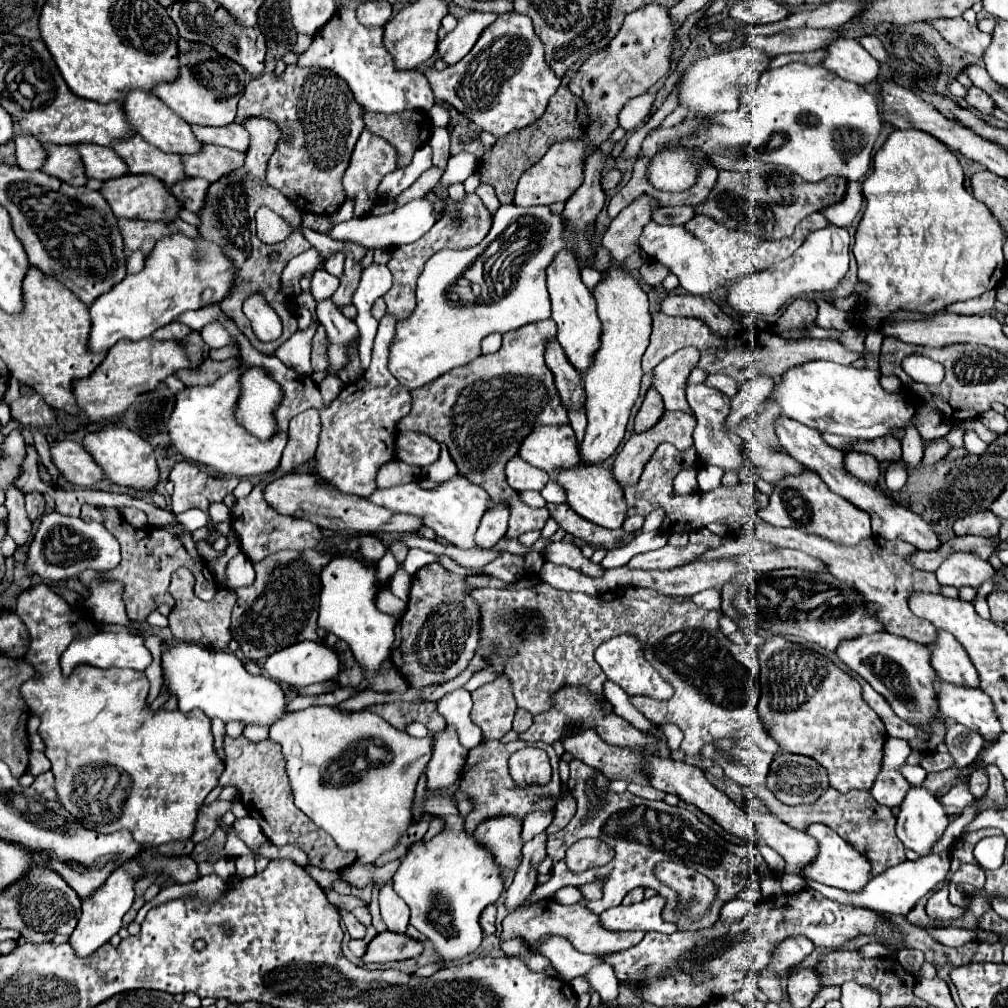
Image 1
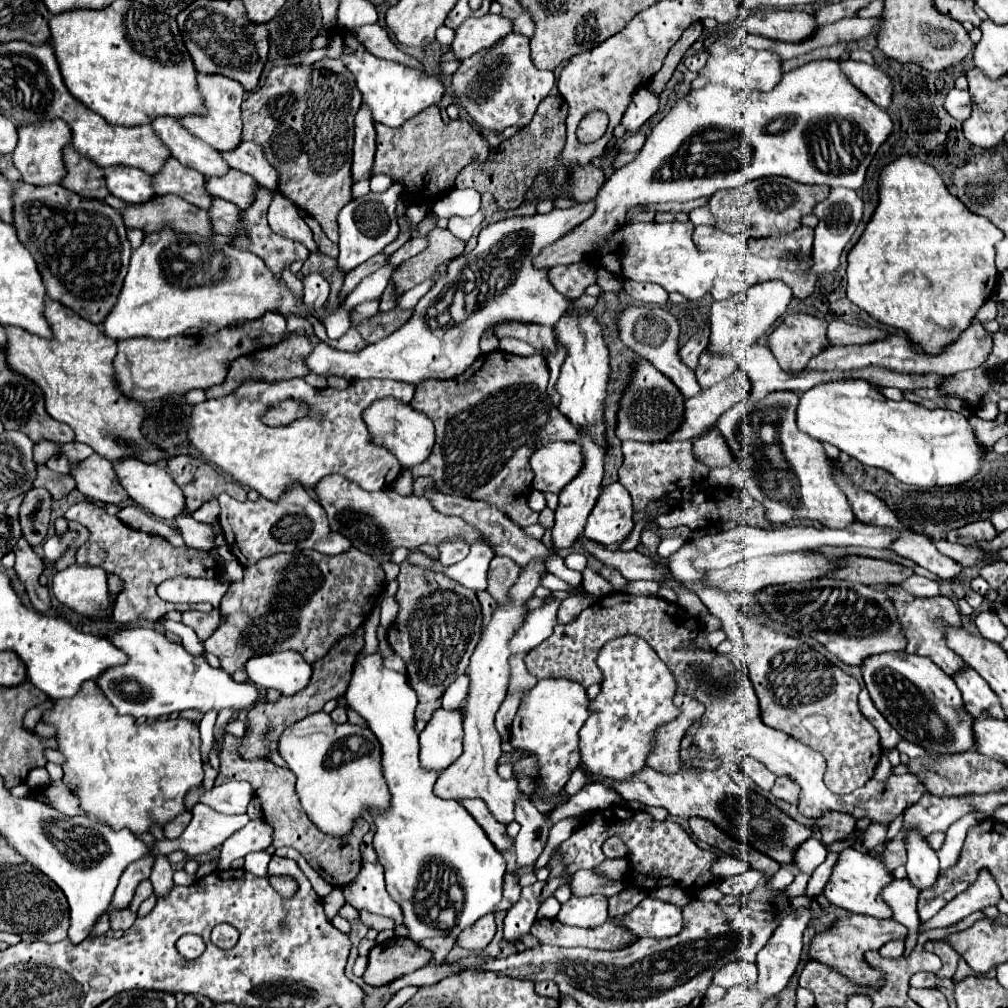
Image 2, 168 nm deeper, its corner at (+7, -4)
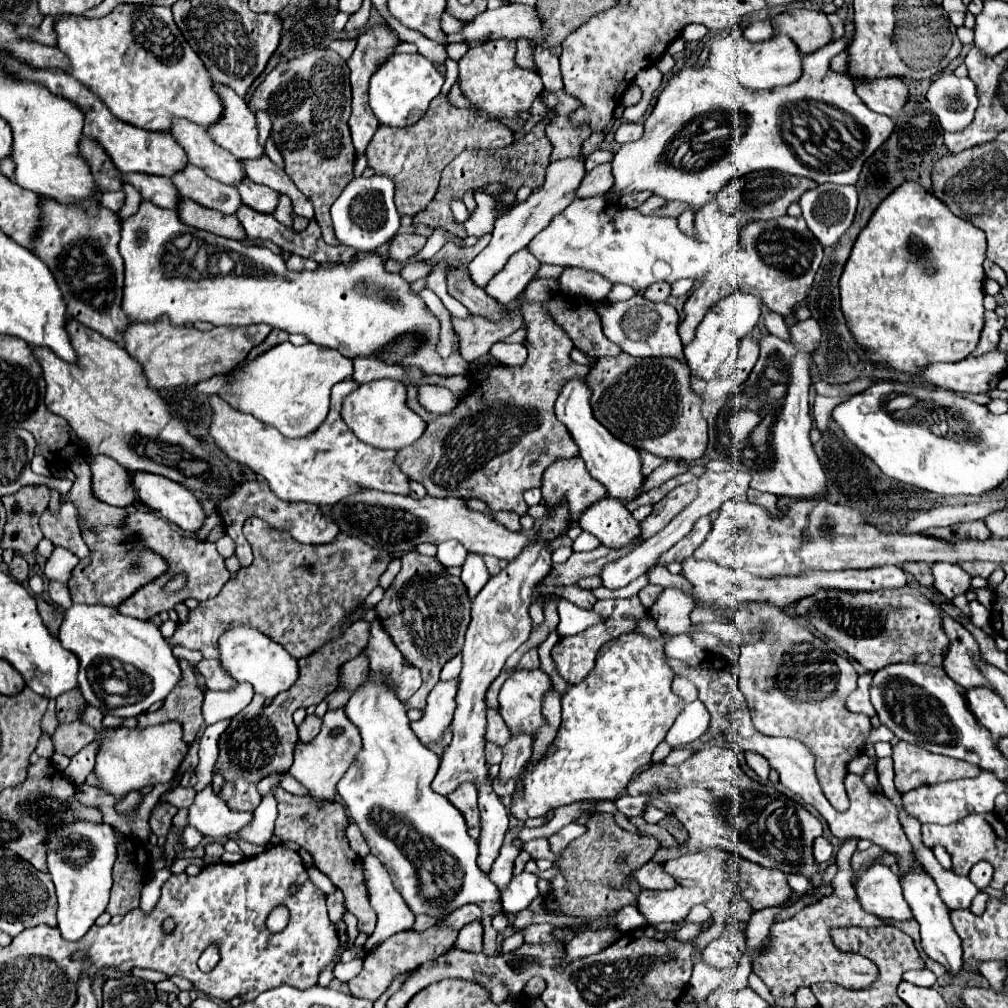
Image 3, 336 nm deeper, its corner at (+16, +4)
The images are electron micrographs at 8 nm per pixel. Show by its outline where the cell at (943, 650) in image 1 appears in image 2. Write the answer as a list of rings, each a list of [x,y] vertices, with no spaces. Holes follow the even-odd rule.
[[[971,667],[961,671],[957,677],[953,677],[961,695],[965,709],[973,717],[993,717],[993,719],[1005,719],[1005,713],[999,705],[999,697],[993,693],[993,689],[987,685],[981,675],[977,675]]]

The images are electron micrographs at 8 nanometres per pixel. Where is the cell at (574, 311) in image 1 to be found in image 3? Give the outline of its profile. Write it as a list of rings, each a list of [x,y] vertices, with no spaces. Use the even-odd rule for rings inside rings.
[[[574,377],[570,381],[564,383],[564,387],[560,389],[560,395],[554,403],[554,413],[558,417],[558,421],[562,421],[572,439],[576,441],[578,449],[580,449],[580,457],[586,463],[586,469],[592,473],[592,477],[598,477],[600,483],[606,485],[608,495],[622,499],[622,501],[632,501],[640,495],[640,487],[644,483],[644,477],[640,473],[640,455],[634,447],[622,443],[620,439],[616,439],[604,425],[600,425],[594,419],[592,407],[590,407],[590,395],[592,391],[588,389],[588,381],[582,377]]]

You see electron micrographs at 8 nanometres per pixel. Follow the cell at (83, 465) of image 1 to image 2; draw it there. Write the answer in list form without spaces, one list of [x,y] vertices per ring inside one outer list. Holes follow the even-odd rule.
[[[91,455],[81,465],[71,467],[71,473],[75,477],[77,489],[87,497],[111,505],[119,505],[129,499],[117,479],[113,463],[103,459],[101,455]]]

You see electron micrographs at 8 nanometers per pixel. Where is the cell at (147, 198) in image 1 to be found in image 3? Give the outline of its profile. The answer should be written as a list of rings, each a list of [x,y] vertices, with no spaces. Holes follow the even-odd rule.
[[[180,197],[176,211],[178,211],[180,221],[184,221],[186,225],[192,225],[196,229],[216,233],[220,237],[234,237],[234,239],[246,237],[242,225],[236,221],[234,215],[226,215],[216,209],[196,205],[196,201],[192,201],[192,199]]]

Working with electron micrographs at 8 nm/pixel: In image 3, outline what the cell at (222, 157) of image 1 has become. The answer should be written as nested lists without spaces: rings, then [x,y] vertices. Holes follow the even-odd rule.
[[[242,179],[236,185],[236,189],[238,189],[244,205],[248,205],[260,213],[272,213],[272,205],[276,205],[276,191],[274,189],[268,189],[266,185],[258,185],[250,179]]]

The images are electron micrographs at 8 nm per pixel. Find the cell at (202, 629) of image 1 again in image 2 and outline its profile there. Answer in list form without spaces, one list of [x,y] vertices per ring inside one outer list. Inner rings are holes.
[[[213,609],[209,613],[201,613],[201,611],[185,611],[183,613],[183,623],[189,625],[197,637],[201,641],[209,639],[213,635],[213,631],[217,629],[217,625],[221,623],[221,615],[219,615],[219,609]]]

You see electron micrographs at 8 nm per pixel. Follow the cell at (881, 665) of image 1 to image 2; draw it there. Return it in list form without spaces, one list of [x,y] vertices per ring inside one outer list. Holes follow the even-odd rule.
[[[881,653],[869,657],[863,665],[863,679],[875,707],[889,725],[907,741],[923,747],[927,753],[965,753],[975,749],[973,721],[965,713],[961,691],[953,677],[939,669],[929,657],[901,653]]]

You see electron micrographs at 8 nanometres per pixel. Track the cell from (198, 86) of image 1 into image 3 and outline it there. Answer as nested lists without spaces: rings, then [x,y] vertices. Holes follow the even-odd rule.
[[[214,81],[212,87],[222,101],[222,115],[216,123],[206,127],[206,133],[238,159],[260,157],[262,147],[258,145],[256,119],[248,109],[248,103],[228,85]]]

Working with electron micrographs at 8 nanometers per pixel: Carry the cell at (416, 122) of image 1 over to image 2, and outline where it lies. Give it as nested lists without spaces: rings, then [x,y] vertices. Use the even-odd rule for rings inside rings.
[[[437,105],[417,113],[397,129],[385,127],[381,123],[377,123],[375,129],[377,153],[373,161],[373,175],[383,173],[395,183],[401,183],[407,189],[407,203],[439,199],[453,189],[455,177],[465,165],[473,161],[485,161],[491,149],[491,145],[481,137],[481,131],[467,121],[451,119],[449,123],[443,123]]]

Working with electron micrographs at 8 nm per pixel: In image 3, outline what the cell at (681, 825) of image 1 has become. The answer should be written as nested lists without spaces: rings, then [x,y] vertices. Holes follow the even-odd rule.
[[[570,823],[570,825],[562,827],[556,835],[550,837],[550,849],[552,849],[554,853],[564,853],[564,851],[568,849],[568,845],[570,845],[574,839],[578,839],[580,835],[584,835],[584,833],[586,833],[586,827],[584,827],[584,825],[574,825],[574,823]]]

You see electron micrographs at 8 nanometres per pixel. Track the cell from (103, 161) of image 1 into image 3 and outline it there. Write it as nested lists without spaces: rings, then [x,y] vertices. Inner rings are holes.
[[[120,173],[120,177],[124,185],[134,185],[140,191],[142,199],[152,201],[164,209],[176,209],[180,195],[168,177],[148,177],[148,173]]]

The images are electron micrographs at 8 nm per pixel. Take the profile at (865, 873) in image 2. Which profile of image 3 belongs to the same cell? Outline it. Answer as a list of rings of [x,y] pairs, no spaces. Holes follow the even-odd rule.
[[[874,863],[854,883],[856,899],[864,911],[878,915],[880,919],[910,919],[910,907],[902,895],[898,875],[890,867]]]

